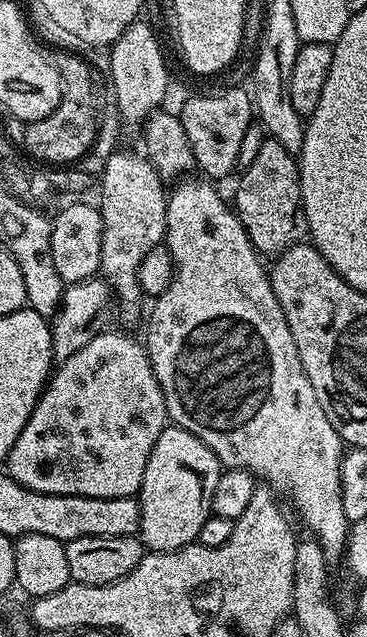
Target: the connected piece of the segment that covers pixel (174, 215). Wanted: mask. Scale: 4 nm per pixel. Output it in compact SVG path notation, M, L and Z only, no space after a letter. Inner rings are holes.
M193 177L185 178L183 181L177 182L176 187L171 188L170 194L168 195L168 208L166 209L166 229L164 230L164 243L170 249L172 254L172 260L176 266L176 272L174 277L170 281L170 287L166 289L166 293L155 296L154 302L156 303L152 307L152 316L148 319L148 339L146 338L146 346L148 349L148 360L152 363L154 373L158 377L158 385L162 385L162 393L166 397L166 409L168 410L168 418L175 426L186 429L190 433L194 433L194 437L198 437L198 441L202 441L209 447L211 451L215 453L220 462L221 468L231 469L234 471L246 471L249 475L256 476L257 480L263 481L265 484L271 485L273 488L281 489L285 487L286 490L292 491L292 503L296 506L296 511L300 514L300 519L309 527L311 534L314 536L317 543L324 551L324 556L329 561L336 561L336 558L345 554L348 546L348 528L350 526L346 513L342 509L342 485L340 484L340 462L344 459L344 453L346 450L346 444L340 435L334 429L334 425L330 425L330 421L326 421L326 413L322 413L322 405L318 405L318 397L314 397L314 385L310 385L310 377L306 377L306 369L302 369L302 361L298 357L298 349L294 346L294 336L290 334L290 325L286 325L286 313L282 313L282 305L278 305L278 297L274 297L274 289L270 285L268 280L268 271L260 262L262 262L261 256L258 254L255 247L253 247L250 237L247 231L244 230L242 221L236 216L235 210L215 191L213 184L209 182L207 178L199 177L200 179L192 179Z

